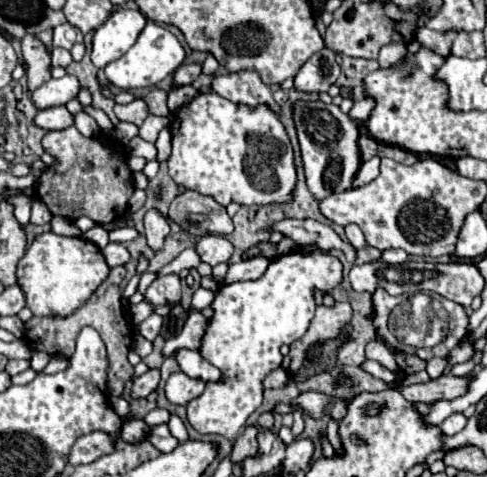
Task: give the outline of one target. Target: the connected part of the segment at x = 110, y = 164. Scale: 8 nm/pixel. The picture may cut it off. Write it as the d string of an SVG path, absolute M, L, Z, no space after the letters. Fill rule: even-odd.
M67 127L63 131L47 131L41 145L55 161L43 169L33 189L37 199L43 201L55 217L77 219L85 215L103 225L127 215L127 203L135 187L131 183L127 155L117 153L113 141L105 137L83 137L77 127Z

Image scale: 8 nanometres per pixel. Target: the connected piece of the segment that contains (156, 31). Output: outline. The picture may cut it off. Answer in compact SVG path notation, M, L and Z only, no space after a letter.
M147 23L145 29L141 31L137 43L119 59L111 61L105 65L105 75L109 83L113 83L119 89L131 91L131 89L141 89L141 87L153 87L159 81L163 81L167 75L171 75L185 59L185 49L179 43L179 39L167 31L165 27L157 23Z

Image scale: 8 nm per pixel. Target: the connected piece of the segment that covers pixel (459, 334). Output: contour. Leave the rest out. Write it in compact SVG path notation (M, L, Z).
M439 297L439 301L443 303L443 307L445 307L447 313L449 313L449 333L447 333L447 337L445 337L441 343L437 343L435 347L421 347L421 359L425 359L425 361L429 361L431 357L445 357L445 355L447 355L455 345L459 345L459 343L465 339L465 335L467 335L469 317L467 317L465 309L463 309L461 305L449 301L449 299L443 299L443 297Z

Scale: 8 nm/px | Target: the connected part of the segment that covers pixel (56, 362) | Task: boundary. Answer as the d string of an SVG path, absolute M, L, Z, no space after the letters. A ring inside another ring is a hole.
M53 357L47 367L43 369L43 373L57 373L57 371L63 371L69 367L69 359L67 357Z

